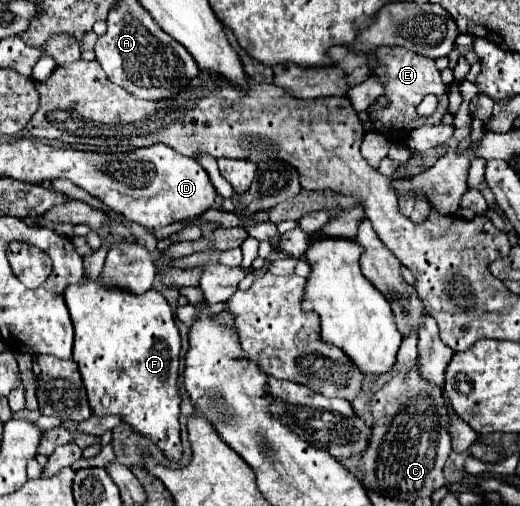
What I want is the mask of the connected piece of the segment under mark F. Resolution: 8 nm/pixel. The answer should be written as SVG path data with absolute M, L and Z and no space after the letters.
M84 276L80 284L70 284L64 290L64 300L74 324L74 362L80 368L82 382L88 392L92 414L116 414L136 432L148 436L160 446L168 460L180 460L180 392L178 392L178 360L180 360L180 334L174 314L162 292L150 288L144 294L130 294L126 288L108 286L100 278Z

